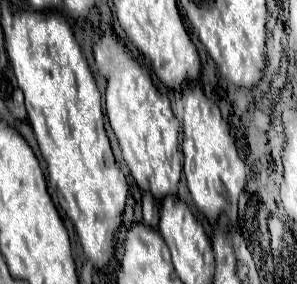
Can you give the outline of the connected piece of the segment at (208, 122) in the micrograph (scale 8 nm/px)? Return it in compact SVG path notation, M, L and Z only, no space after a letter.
M188 85L182 93L184 103L184 117L182 117L182 131L184 131L184 175L188 181L190 195L196 207L208 217L208 221L216 221L222 213L236 221L236 201L246 185L246 165L238 155L236 141L230 135L226 121L220 115L214 115L210 101L206 99L200 85Z

